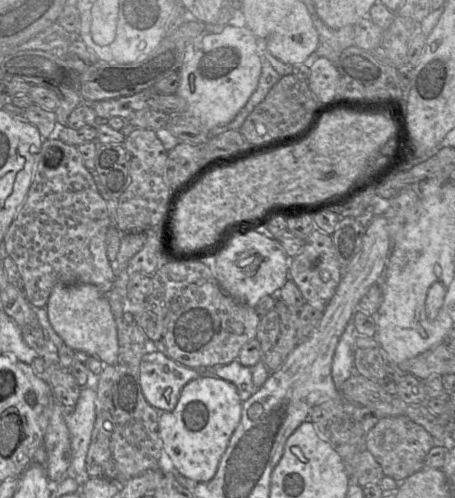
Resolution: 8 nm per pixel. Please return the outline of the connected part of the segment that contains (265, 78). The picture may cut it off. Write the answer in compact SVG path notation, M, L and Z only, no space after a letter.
M261 57L261 75L258 86L245 106L227 125L227 129L240 129L245 119L254 110L254 108L265 99L269 91L276 85L280 78L281 76L275 71L266 58Z

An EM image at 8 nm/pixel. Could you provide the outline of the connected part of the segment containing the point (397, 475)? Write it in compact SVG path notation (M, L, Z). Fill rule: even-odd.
M405 415L384 416L366 435L366 446L381 465L385 476L403 482L424 467L425 458L434 447L434 438L425 428Z

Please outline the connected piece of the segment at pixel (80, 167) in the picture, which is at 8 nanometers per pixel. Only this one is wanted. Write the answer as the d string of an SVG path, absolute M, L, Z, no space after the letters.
M58 138L43 140L27 197L4 236L8 256L18 268L22 287L33 307L46 307L57 284L92 284L104 294L112 290L115 272L106 253L109 227L107 201L100 195L91 173L84 166L78 148Z

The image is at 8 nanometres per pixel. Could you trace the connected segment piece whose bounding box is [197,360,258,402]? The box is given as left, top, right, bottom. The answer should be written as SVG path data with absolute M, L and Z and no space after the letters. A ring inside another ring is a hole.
M234 360L229 364L201 368L202 376L216 375L217 377L233 383L239 393L242 402L248 400L252 394L256 392L256 388L252 381L251 368L242 365L238 360Z

